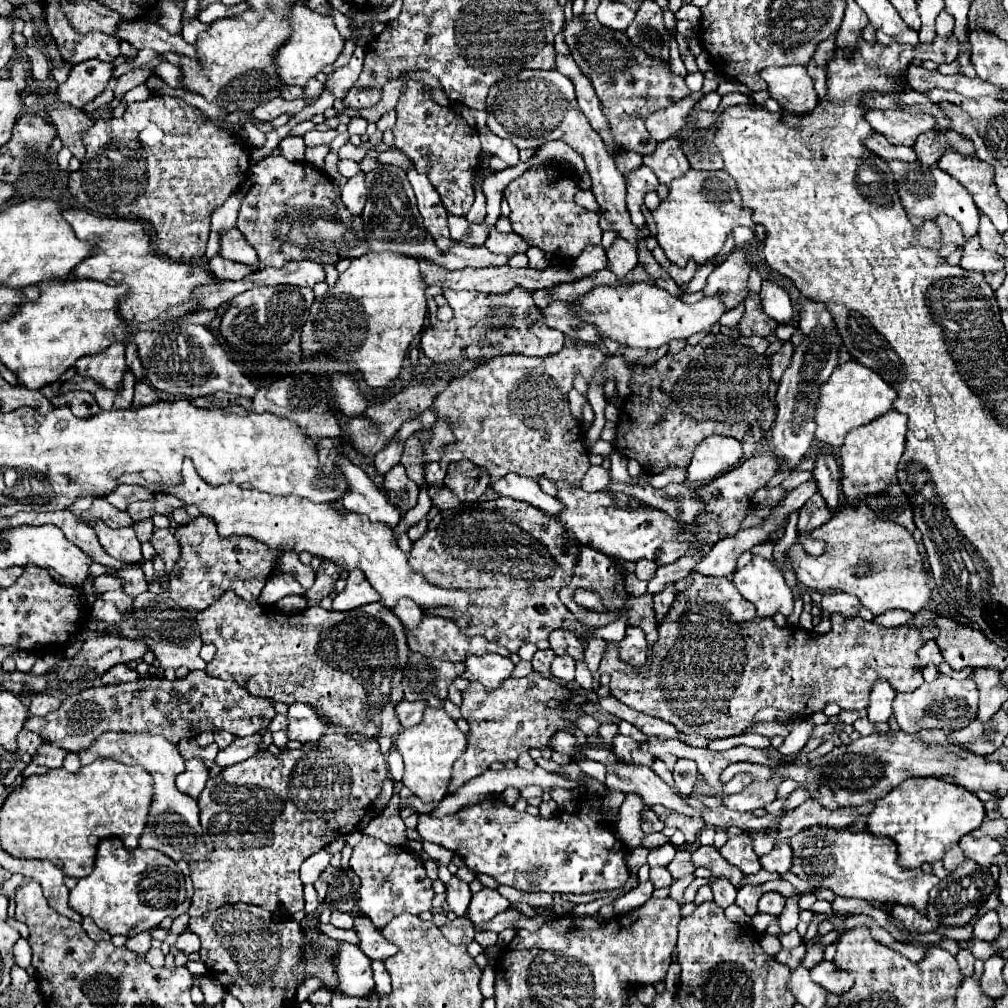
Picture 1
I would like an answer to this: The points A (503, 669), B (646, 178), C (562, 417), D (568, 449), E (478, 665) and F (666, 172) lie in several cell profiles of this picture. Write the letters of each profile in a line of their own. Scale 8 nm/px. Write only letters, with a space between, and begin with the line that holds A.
A E
B
C D
F

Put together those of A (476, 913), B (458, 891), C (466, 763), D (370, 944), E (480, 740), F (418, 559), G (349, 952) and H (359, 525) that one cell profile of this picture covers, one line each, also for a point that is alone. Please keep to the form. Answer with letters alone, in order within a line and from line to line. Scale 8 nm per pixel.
A
B
C E
D
F
G
H

